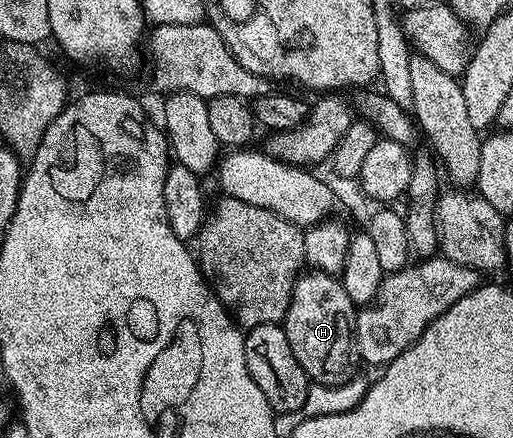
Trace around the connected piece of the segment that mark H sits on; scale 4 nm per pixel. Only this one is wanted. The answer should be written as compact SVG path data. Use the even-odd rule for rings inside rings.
M316 270L307 272L297 277L293 297L283 321L287 342L291 342L291 354L295 354L299 366L303 366L313 384L342 384L349 379L349 367L352 366L353 360L355 361L355 325L358 309L351 302L351 298L347 298L347 290L343 290L338 277L328 276L327 273Z

